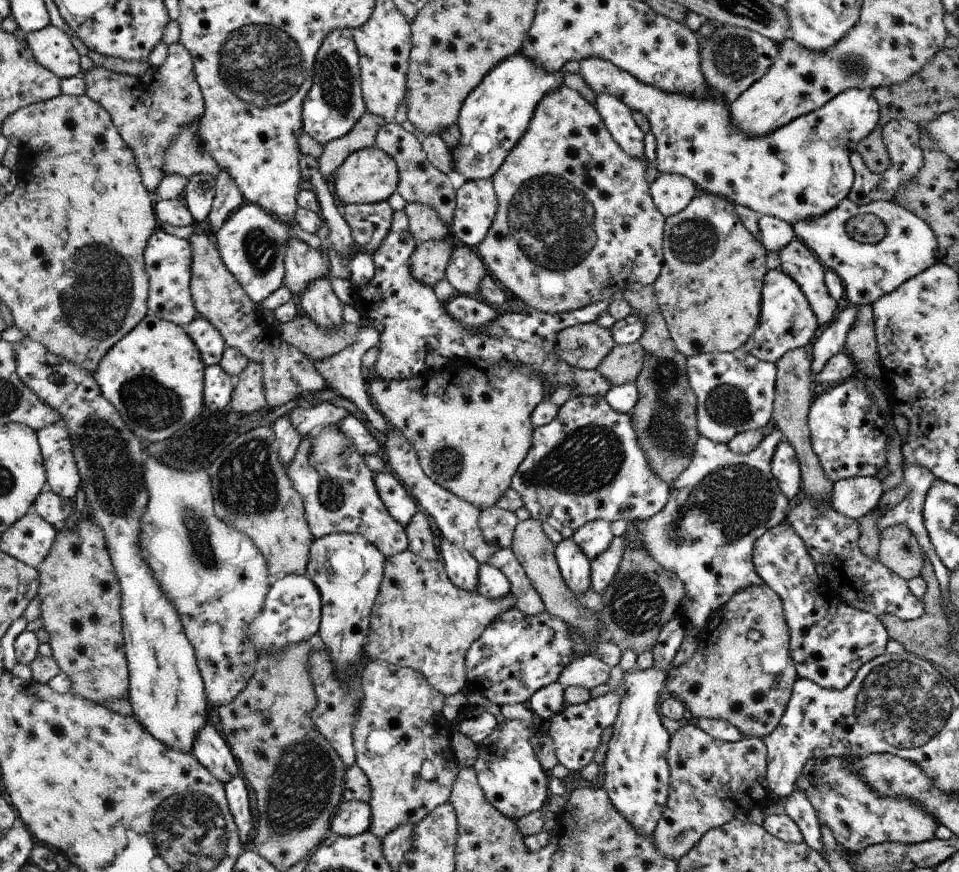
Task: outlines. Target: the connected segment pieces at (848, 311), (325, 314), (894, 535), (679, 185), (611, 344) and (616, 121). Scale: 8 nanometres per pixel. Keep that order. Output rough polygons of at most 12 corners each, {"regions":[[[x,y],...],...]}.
{"regions":[[[851,305],[840,311],[809,348],[815,376],[828,359],[845,352],[848,331],[857,317]],[[326,277],[297,303],[329,333],[345,322],[344,304]],[[907,524],[879,535],[880,561],[907,581],[926,553]],[[676,173],[652,182],[655,205],[666,218],[696,197],[695,183]],[[580,323],[559,332],[557,354],[597,369],[616,346],[612,331]],[[597,95],[612,138],[632,158],[645,156],[645,133],[619,98]]]}

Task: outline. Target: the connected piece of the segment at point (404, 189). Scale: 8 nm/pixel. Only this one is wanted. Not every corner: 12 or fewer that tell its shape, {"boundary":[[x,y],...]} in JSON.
{"boundary":[[398,123],[375,146],[398,163],[397,191],[451,226],[457,190]]}

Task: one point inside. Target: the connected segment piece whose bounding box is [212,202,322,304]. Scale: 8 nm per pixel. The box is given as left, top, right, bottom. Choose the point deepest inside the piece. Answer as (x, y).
(253, 243)

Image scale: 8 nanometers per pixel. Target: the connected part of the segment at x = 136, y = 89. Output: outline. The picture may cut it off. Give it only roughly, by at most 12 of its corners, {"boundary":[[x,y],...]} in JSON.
{"boundary":[[180,41],[141,75],[94,65],[111,115],[150,193],[173,141],[205,113]]}

